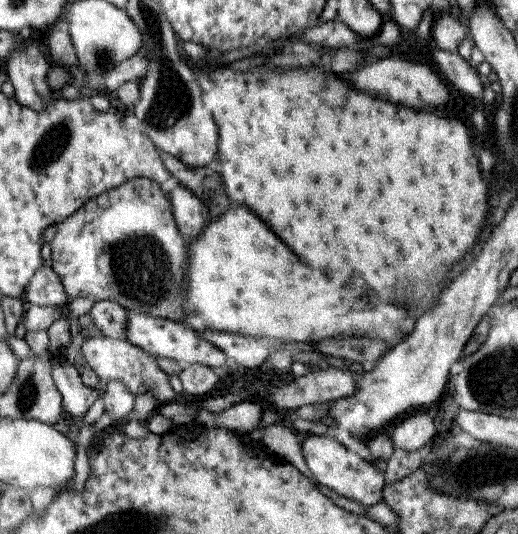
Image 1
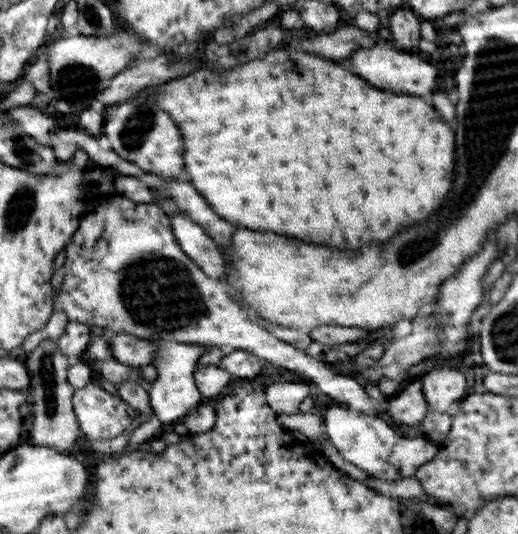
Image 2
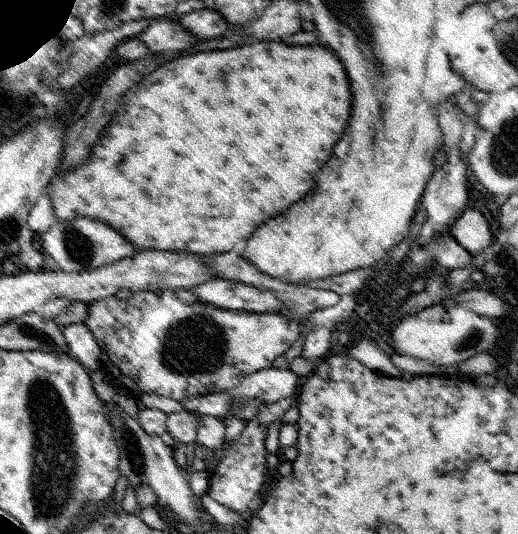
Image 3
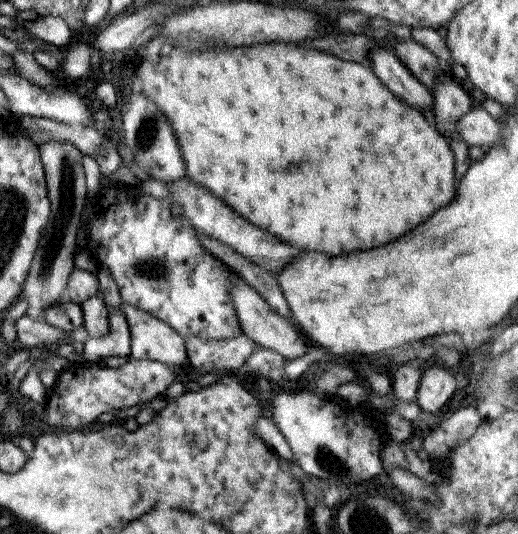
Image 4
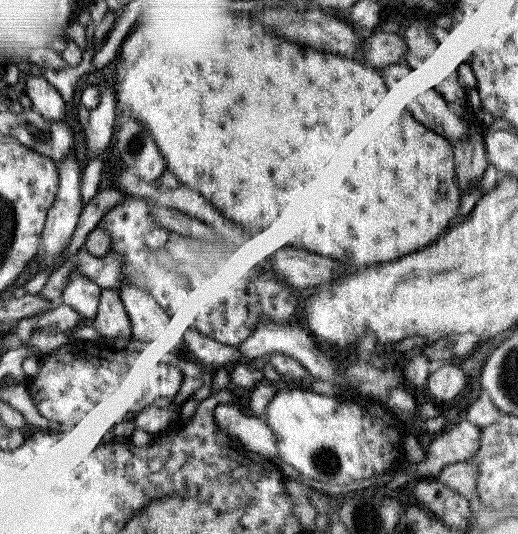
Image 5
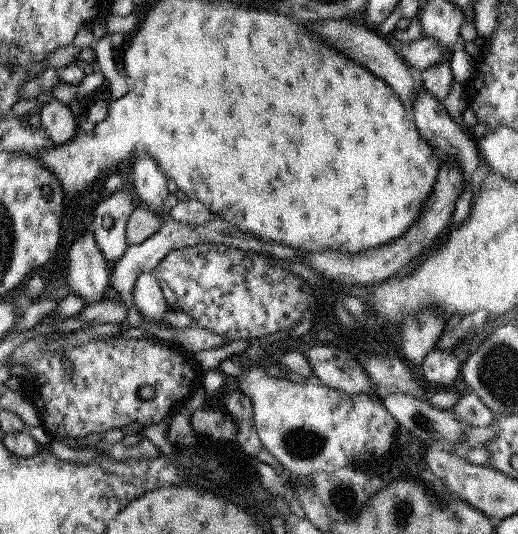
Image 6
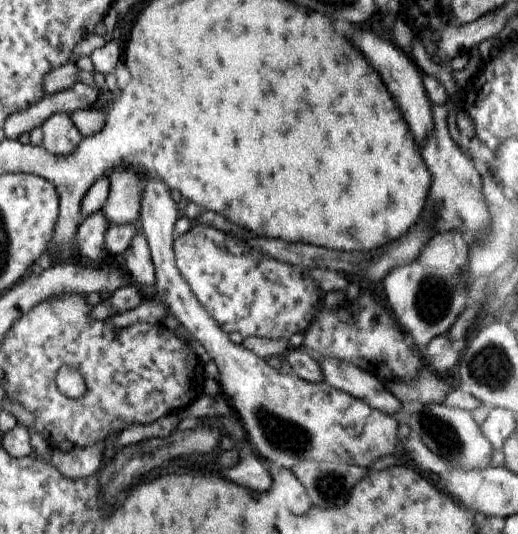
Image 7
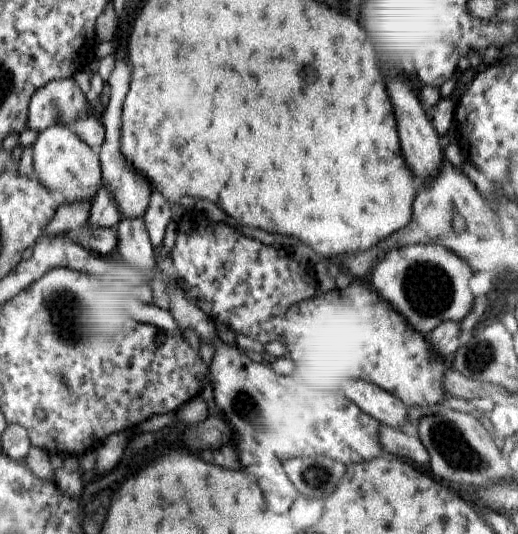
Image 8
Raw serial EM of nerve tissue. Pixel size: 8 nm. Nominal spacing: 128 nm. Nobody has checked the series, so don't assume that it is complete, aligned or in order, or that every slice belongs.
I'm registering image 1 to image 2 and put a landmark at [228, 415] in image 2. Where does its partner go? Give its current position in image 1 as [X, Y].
[203, 407]

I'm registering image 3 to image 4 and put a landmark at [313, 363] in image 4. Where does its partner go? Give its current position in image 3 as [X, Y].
[367, 291]

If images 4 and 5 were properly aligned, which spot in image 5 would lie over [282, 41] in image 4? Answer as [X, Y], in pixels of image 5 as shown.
[279, 38]

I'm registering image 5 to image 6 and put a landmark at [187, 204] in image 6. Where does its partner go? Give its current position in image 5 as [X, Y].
[178, 196]

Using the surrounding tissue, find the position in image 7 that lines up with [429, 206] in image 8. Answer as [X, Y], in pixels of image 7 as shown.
[429, 206]

